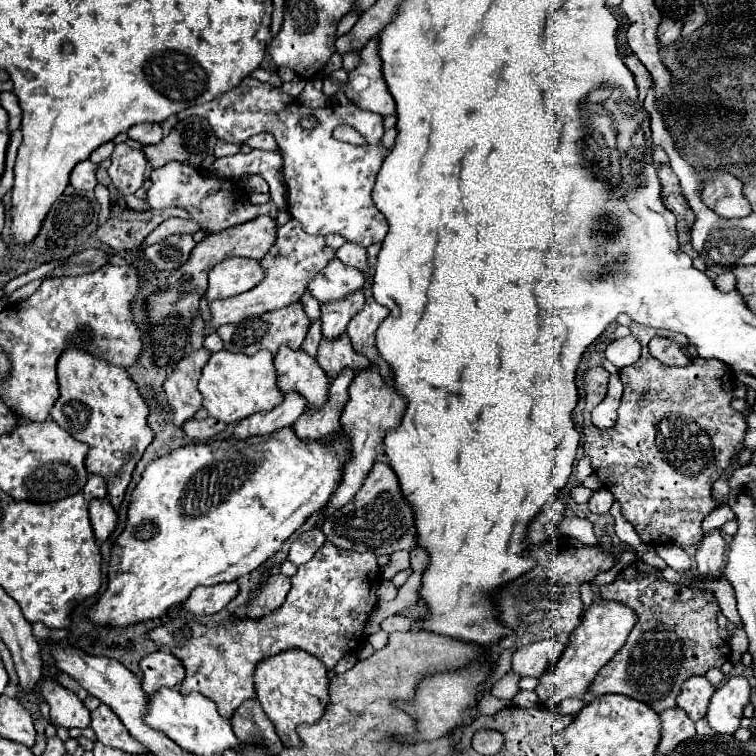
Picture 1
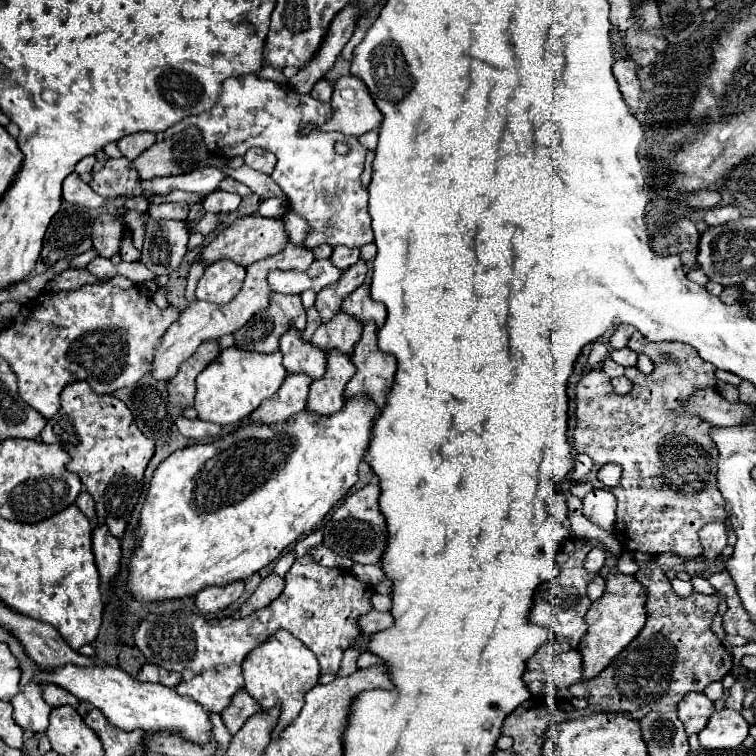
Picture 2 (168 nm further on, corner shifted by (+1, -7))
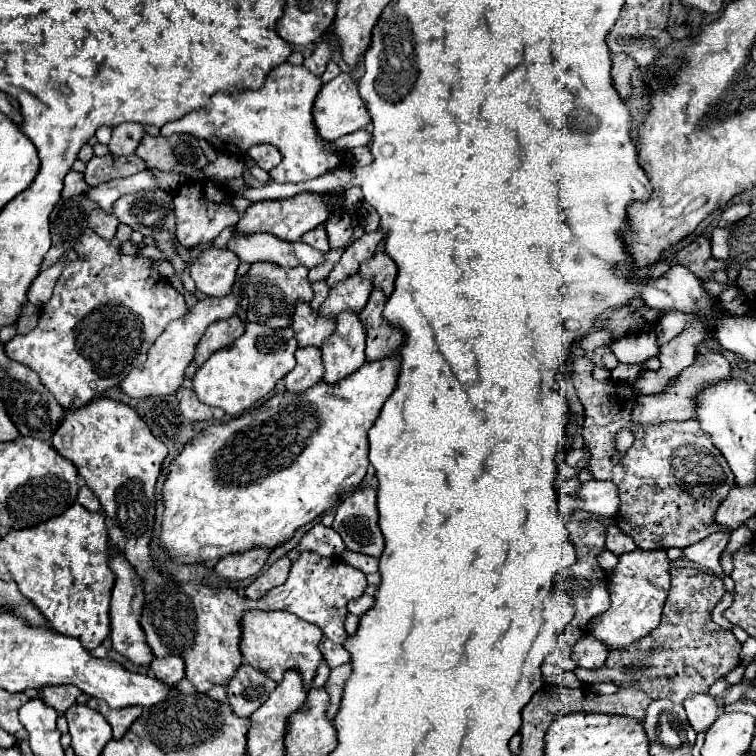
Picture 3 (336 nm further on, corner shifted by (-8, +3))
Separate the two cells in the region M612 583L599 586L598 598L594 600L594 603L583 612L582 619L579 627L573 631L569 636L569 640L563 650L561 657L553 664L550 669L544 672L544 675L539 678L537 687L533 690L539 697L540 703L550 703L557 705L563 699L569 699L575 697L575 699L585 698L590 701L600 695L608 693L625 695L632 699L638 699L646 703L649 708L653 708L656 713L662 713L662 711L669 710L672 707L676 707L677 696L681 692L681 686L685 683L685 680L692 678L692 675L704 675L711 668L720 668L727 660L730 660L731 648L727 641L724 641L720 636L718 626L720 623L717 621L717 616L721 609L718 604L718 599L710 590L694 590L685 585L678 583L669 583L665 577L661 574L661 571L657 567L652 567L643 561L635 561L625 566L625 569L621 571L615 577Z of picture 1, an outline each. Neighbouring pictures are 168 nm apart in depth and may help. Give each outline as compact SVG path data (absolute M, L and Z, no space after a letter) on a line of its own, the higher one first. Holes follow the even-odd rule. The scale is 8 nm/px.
M635 561L625 566L612 583L599 586L598 600L617 601L627 605L636 613L637 623L627 636L625 645L615 653L608 663L597 673L586 699L588 701L608 693L625 695L638 699L653 708L656 713L676 707L681 686L692 675L704 675L711 668L720 668L730 660L731 648L720 636L717 616L721 609L718 599L710 590L694 590L678 583L669 583L657 567L643 561Z
M595 599L594 603L583 612L581 623L569 636L561 657L539 678L539 683L533 691L539 697L540 703L557 705L569 697L575 699L587 697L589 687L597 673L625 645L635 623L637 623L636 613L627 605L617 601Z

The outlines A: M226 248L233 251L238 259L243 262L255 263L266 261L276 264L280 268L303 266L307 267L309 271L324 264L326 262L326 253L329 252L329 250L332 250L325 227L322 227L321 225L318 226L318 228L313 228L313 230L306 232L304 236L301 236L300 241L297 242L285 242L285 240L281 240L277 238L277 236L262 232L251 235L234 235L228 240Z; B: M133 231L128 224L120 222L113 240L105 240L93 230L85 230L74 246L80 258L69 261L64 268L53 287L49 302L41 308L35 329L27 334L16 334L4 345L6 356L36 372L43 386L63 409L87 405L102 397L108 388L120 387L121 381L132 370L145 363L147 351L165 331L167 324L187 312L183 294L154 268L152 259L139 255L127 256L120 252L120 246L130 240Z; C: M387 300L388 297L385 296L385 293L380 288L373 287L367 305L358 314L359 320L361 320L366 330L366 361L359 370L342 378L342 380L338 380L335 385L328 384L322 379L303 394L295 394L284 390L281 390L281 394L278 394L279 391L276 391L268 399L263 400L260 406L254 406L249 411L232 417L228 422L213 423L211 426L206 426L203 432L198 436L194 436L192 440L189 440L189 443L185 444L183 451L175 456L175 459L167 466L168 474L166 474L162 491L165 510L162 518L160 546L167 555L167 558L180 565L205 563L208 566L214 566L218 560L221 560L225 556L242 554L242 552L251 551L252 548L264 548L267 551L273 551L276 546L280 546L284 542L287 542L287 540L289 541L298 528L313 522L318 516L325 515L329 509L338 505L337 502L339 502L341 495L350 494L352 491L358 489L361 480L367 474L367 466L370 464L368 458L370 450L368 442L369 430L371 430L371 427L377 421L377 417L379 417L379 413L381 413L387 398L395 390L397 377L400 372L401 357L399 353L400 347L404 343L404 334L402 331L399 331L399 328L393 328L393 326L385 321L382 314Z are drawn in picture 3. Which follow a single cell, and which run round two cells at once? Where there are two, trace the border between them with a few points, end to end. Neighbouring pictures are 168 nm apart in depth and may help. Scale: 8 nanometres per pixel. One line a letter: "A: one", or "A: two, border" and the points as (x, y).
A: two, border (300, 241), (308, 243), (325, 253)
B: one
C: two, border (398, 354), (374, 361), (365, 361)

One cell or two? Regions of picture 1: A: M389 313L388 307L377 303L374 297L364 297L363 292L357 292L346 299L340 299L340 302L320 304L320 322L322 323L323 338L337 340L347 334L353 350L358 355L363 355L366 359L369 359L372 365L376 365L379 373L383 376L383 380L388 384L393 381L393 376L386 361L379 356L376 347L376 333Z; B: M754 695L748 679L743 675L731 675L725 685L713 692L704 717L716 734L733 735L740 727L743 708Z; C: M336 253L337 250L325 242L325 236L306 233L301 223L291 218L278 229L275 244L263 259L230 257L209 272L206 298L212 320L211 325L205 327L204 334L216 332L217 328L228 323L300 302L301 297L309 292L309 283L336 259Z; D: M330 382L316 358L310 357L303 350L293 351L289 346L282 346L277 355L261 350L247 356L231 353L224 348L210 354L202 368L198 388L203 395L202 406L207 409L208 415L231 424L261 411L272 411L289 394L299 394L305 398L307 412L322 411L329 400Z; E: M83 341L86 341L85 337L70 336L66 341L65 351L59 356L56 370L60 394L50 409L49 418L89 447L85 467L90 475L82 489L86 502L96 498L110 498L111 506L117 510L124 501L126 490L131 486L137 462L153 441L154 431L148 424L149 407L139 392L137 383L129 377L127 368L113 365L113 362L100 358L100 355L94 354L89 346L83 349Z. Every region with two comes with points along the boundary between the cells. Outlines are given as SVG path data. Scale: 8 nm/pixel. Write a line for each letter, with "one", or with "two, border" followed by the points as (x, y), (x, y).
A: two, border (366, 298), (363, 306), (348, 323), (346, 333)
B: one
C: two, border (260, 260), (265, 275), (255, 286), (209, 304)
D: two, border (274, 355), (273, 370), (276, 374), (275, 382), (278, 391), (283, 396)
E: two, border (90, 474), (98, 474), (106, 481), (108, 497)

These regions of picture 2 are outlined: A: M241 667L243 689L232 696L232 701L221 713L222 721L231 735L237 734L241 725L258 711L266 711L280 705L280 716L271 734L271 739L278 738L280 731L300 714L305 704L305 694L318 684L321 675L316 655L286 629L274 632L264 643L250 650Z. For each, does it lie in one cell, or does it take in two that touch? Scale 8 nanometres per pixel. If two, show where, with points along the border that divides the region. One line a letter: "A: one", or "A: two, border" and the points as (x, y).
A: two, border (243, 689), (260, 705), (261, 710)

